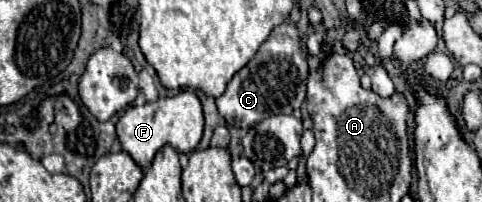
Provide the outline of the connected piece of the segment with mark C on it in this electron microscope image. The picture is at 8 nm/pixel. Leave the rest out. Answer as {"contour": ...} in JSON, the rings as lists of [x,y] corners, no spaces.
{"contour":[[[285,22],[271,32],[269,40],[263,42],[255,58],[239,74],[233,76],[233,80],[227,84],[225,94],[219,96],[215,102],[219,114],[227,120],[229,126],[251,128],[255,122],[261,122],[267,116],[293,114],[293,110],[303,104],[305,92],[307,92],[307,58],[299,44],[297,26]]]}

